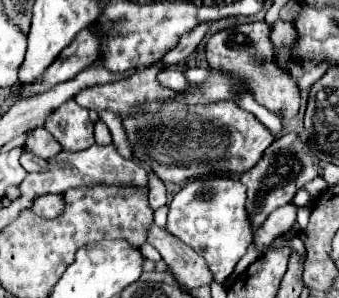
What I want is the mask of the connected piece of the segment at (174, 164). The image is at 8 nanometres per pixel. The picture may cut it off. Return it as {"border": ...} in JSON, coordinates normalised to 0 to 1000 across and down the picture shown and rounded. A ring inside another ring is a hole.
{"border":[[[463,205],[445,215],[445,225],[404,225],[404,252],[392,252],[375,272],[351,279],[322,279],[322,285],[292,285],[292,292],[263,292],[257,305],[239,305],[221,339],[268,372],[333,372],[351,386],[381,487],[392,500],[392,534],[410,540],[422,560],[440,560],[481,614],[540,614],[558,601],[581,601],[599,587],[705,587],[735,574],[764,547],[776,527],[776,507],[805,480],[805,446],[758,406],[752,386],[735,372],[699,359],[687,339],[640,339],[640,346],[605,346],[605,352],[546,352],[516,339],[516,322],[528,305],[481,295],[481,285],[463,272],[463,245],[496,225],[484,211]],[[445,339],[475,346],[481,359],[463,379],[434,379],[422,372],[422,352],[440,352]]]}

